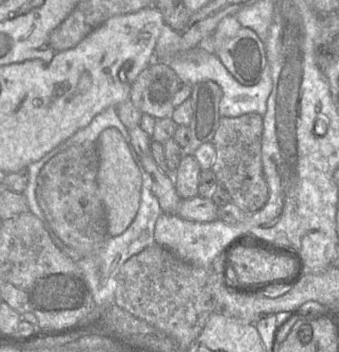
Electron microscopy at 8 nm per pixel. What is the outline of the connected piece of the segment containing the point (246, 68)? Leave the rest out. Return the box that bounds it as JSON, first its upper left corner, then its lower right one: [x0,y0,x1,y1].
[216,27,267,86]

